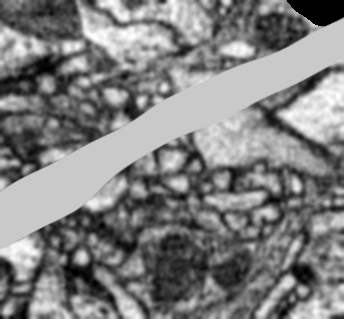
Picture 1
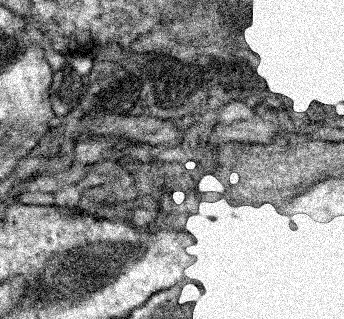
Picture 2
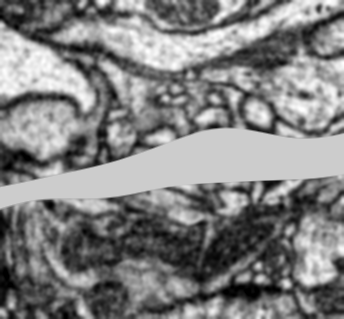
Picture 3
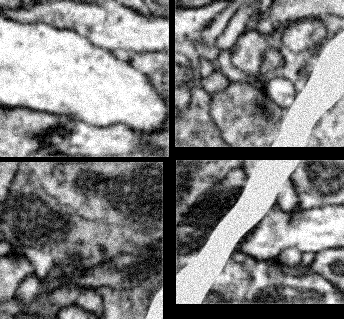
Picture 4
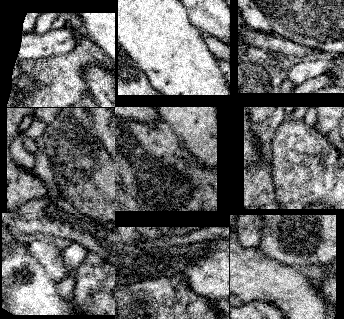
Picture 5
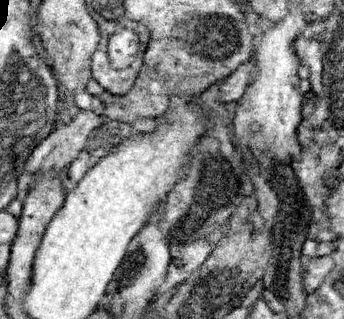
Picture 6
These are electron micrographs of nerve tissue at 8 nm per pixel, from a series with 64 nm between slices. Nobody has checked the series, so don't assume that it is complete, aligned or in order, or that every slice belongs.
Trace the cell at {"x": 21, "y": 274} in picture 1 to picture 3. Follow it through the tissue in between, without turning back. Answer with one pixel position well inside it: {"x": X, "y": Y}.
{"x": 320, "y": 244}

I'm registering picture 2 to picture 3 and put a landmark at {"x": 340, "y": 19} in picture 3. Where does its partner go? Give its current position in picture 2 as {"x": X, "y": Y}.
{"x": 14, "y": 311}

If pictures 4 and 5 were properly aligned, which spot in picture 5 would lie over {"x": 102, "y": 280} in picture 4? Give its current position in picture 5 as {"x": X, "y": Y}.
{"x": 100, "y": 243}

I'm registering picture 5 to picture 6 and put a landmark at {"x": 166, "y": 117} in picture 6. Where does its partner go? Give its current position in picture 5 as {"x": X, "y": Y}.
{"x": 266, "y": 152}

